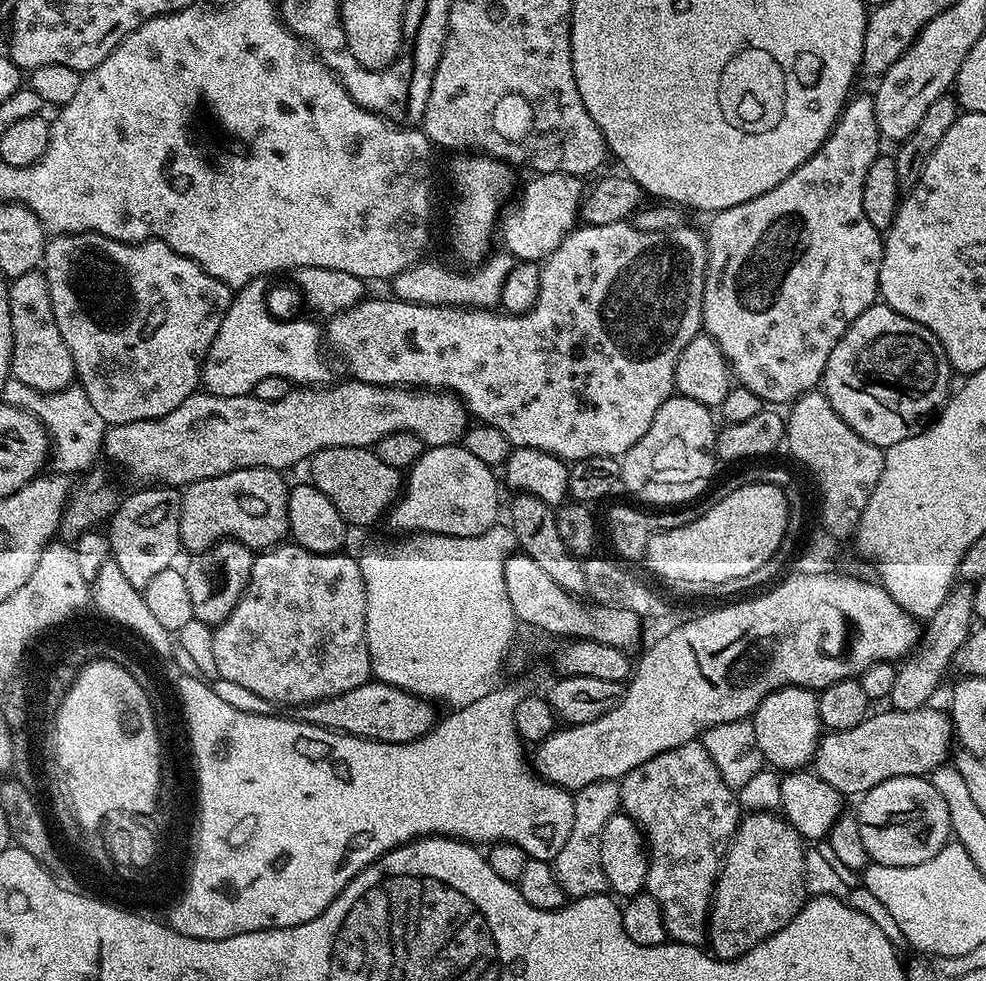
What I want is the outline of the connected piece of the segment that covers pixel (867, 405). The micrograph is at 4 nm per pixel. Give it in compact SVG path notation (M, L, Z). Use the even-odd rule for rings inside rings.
M877 302L854 318L838 346L834 346L826 362L822 391L830 406L834 406L838 418L842 418L858 438L866 438L866 442L886 450L929 427L930 421L949 399L953 375L946 350L942 350L942 342L938 342L933 332L898 314L889 304Z

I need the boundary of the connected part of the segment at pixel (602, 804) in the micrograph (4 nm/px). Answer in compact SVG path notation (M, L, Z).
M603 780L590 786L575 789L574 826L570 826L570 838L566 838L566 846L558 850L554 861L554 871L562 886L565 897L602 896L609 891L606 874L602 870L600 857L600 839L602 830L606 830L606 822L614 818L620 811L620 786L617 781Z

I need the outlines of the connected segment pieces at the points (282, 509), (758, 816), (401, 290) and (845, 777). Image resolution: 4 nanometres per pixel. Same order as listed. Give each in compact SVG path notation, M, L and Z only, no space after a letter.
M239 468L230 474L222 474L218 478L206 478L202 482L194 482L187 485L183 489L180 497L180 542L185 549L200 548L199 550L207 550L221 540L227 538L229 540L237 540L253 550L267 550L276 547L277 544L285 543L286 537L289 535L288 530L288 494L290 491L289 481L284 481L279 471L275 468Z
M749 811L724 853L720 876L712 893L707 943L718 960L737 960L770 938L798 914L806 899L804 856L806 844L783 815L775 811Z
M496 250L483 262L475 265L468 272L455 272L444 264L423 265L424 273L420 280L412 284L408 272L399 272L390 281L395 299L411 300L413 304L433 304L434 306L473 306L476 308L495 309L502 298L502 286L506 282L506 274L510 274L514 258L510 253Z
M925 706L909 712L873 711L865 720L858 722L858 726L854 726L850 730L825 731L821 735L820 745L817 746L814 757L816 775L821 776L826 782L830 782L830 786L834 786L834 790L838 790L848 798L859 797L890 778L898 778L899 776L927 777L938 765L949 759L954 748L954 727L951 715L945 709L943 712L940 708L932 707Z

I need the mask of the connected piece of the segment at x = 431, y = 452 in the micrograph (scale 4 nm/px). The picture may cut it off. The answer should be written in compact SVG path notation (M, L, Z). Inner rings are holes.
M459 443L447 444L446 446L438 446L437 448L428 448L418 458L418 462L414 462L411 468L406 472L406 483L402 489L402 495L386 513L386 521L394 531L404 531L404 534L431 534L434 536L480 536L486 530L497 527L498 520L496 515L500 512L500 488L496 485L497 473L490 466L486 466L486 462L474 458L474 454L470 454L470 450L466 450Z

